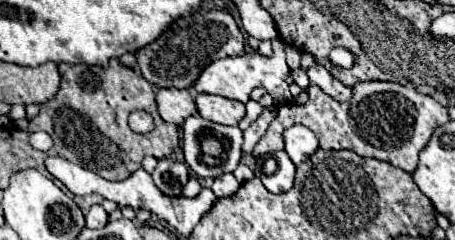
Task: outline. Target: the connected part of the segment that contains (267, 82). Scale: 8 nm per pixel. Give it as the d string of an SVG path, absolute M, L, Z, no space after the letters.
M279 38L273 40L273 48L275 54L271 58L265 58L261 54L243 54L243 56L235 56L235 58L221 58L215 60L213 64L209 64L199 78L193 82L193 88L199 94L217 94L223 98L231 98L231 100L239 100L239 102L247 102L249 94L253 88L263 86L267 92L273 97L274 104L281 106L281 104L289 104L293 100L291 92L289 92L289 84L287 74L291 72L287 62L285 62L285 52L283 52L283 42Z

